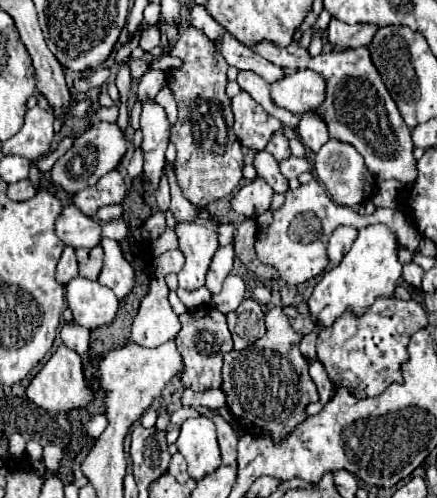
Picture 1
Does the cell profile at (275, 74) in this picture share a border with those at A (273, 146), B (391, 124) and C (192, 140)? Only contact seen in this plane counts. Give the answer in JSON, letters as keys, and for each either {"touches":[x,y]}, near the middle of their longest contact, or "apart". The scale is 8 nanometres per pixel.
{"A":"apart","B":{"touches":[266,59]},"C":{"touches":[221,54]}}

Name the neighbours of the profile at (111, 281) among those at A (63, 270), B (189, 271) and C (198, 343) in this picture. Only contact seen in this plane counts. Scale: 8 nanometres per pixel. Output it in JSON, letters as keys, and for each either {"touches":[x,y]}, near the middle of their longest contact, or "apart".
{"A":"apart","B":"apart","C":"apart"}

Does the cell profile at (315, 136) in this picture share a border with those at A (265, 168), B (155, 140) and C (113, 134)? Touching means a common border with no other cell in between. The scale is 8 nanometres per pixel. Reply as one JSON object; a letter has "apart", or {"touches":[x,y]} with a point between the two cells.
{"A":"apart","B":"apart","C":"apart"}

